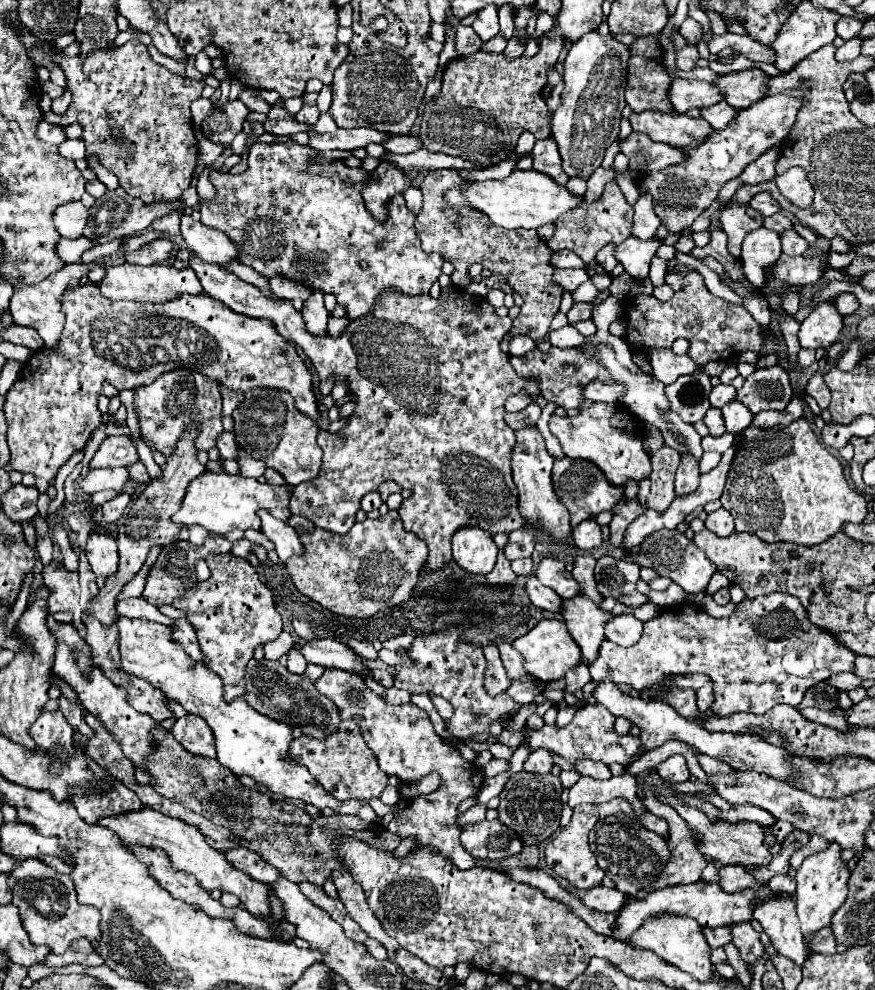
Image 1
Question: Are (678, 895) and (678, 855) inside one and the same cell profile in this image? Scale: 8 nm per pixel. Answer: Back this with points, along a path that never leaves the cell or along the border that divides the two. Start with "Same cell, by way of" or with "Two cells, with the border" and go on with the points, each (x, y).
Two cells, with the border (625, 904), (634, 900), (641, 901), (650, 893), (668, 888), (669, 886), (692, 884), (702, 879)

